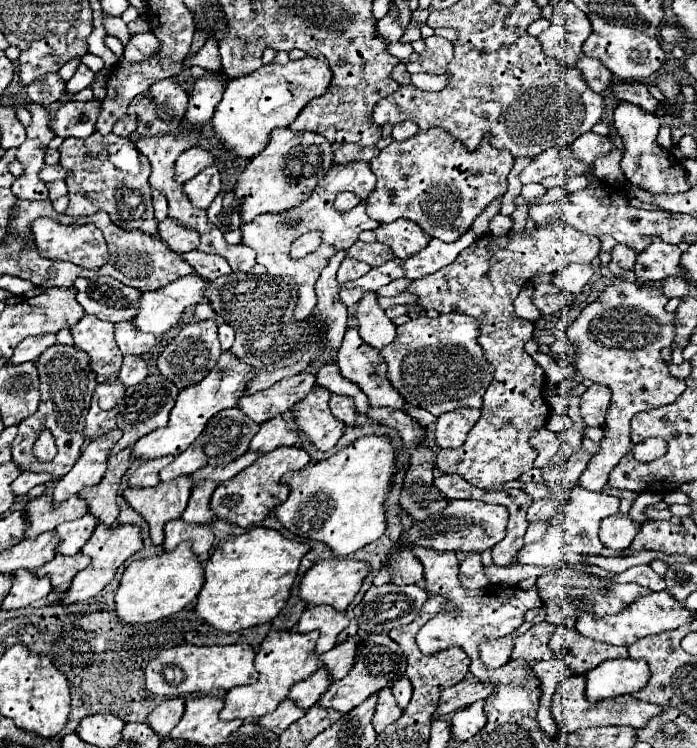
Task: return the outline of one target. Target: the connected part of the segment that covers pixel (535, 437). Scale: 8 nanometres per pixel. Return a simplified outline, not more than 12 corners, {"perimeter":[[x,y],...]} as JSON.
{"perimeter":[[548,428],[530,436],[538,450],[534,466],[544,468],[560,446],[556,434]]}

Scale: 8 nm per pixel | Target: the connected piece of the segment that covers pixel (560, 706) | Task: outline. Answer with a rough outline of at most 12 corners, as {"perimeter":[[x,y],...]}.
{"perimeter":[[584,676],[564,680],[552,700],[558,728],[644,724],[660,706],[634,696],[588,704]]}

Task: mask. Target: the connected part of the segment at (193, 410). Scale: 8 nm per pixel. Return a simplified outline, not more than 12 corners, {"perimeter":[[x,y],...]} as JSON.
{"perimeter":[[232,352],[176,398],[168,426],[132,456],[178,456],[244,394],[252,368]]}

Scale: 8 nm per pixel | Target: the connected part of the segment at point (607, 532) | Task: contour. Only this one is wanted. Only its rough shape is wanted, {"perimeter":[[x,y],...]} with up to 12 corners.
{"perimeter":[[628,514],[600,522],[606,548],[624,550],[632,544],[638,522]]}

